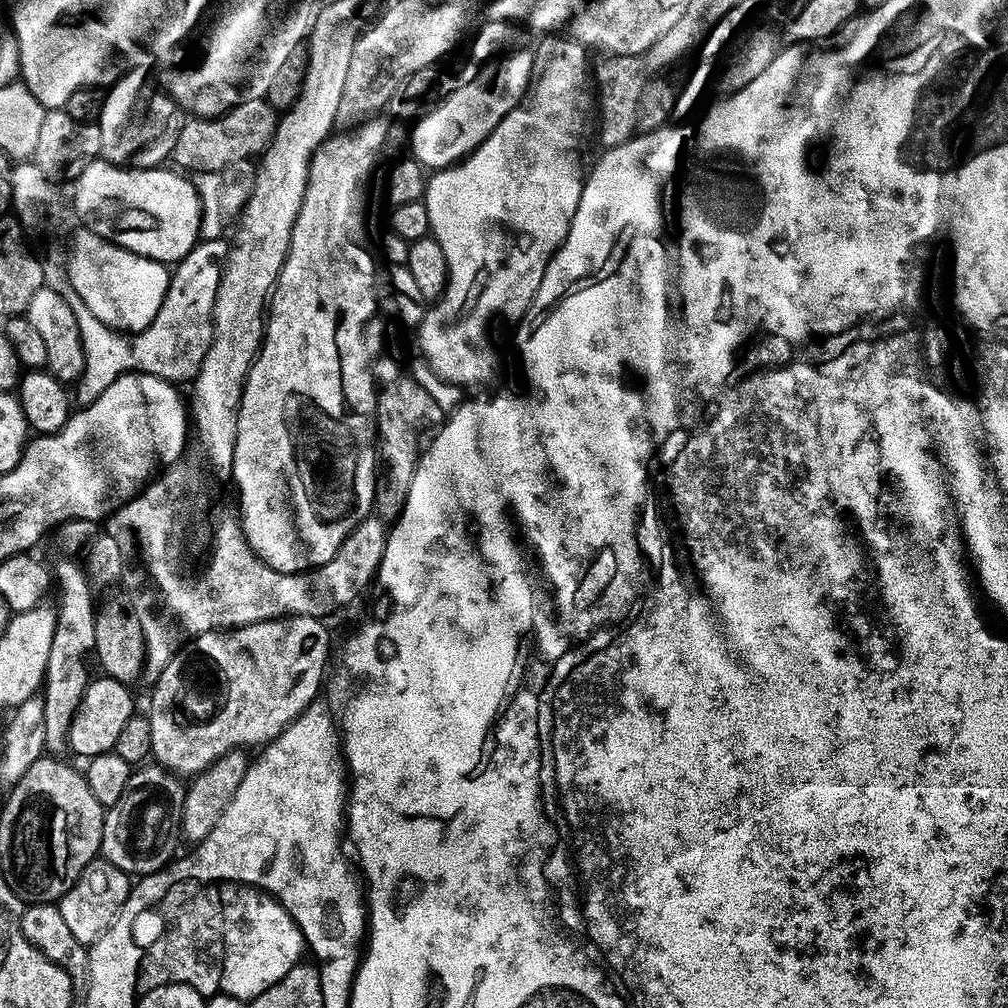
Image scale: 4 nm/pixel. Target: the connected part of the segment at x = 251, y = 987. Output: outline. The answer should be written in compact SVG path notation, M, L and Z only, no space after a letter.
M224 882L219 885L220 933L224 951L220 960L220 992L243 1002L270 990L274 982L286 978L306 952L302 930L292 915L266 892L251 884Z

